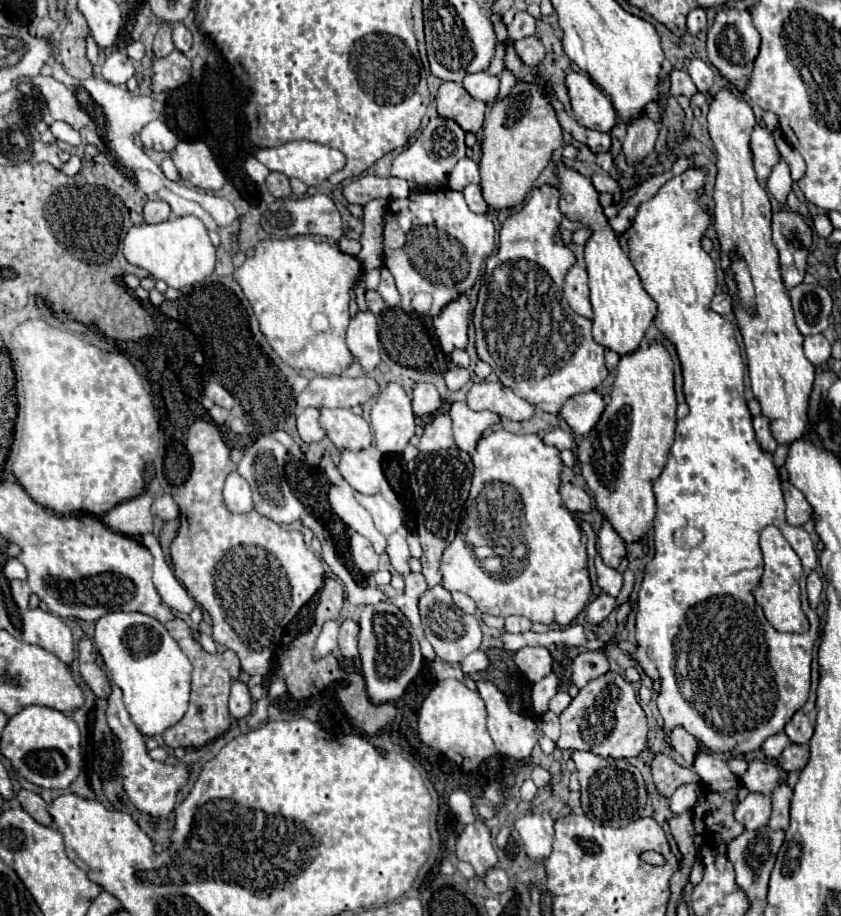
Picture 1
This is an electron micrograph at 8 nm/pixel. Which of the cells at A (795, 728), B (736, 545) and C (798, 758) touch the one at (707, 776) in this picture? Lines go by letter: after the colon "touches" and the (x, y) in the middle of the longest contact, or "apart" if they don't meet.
A: apart
B: touches (707, 748)
C: apart

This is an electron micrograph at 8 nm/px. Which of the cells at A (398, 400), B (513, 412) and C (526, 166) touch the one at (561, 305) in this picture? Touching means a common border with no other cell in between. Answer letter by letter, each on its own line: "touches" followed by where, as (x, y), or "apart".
A: apart
B: touches (517, 394)
C: touches (528, 194)

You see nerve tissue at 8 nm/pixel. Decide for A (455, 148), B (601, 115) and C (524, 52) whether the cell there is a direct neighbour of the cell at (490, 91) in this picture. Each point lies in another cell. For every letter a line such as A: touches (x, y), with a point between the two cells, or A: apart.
A: apart
B: apart
C: apart

